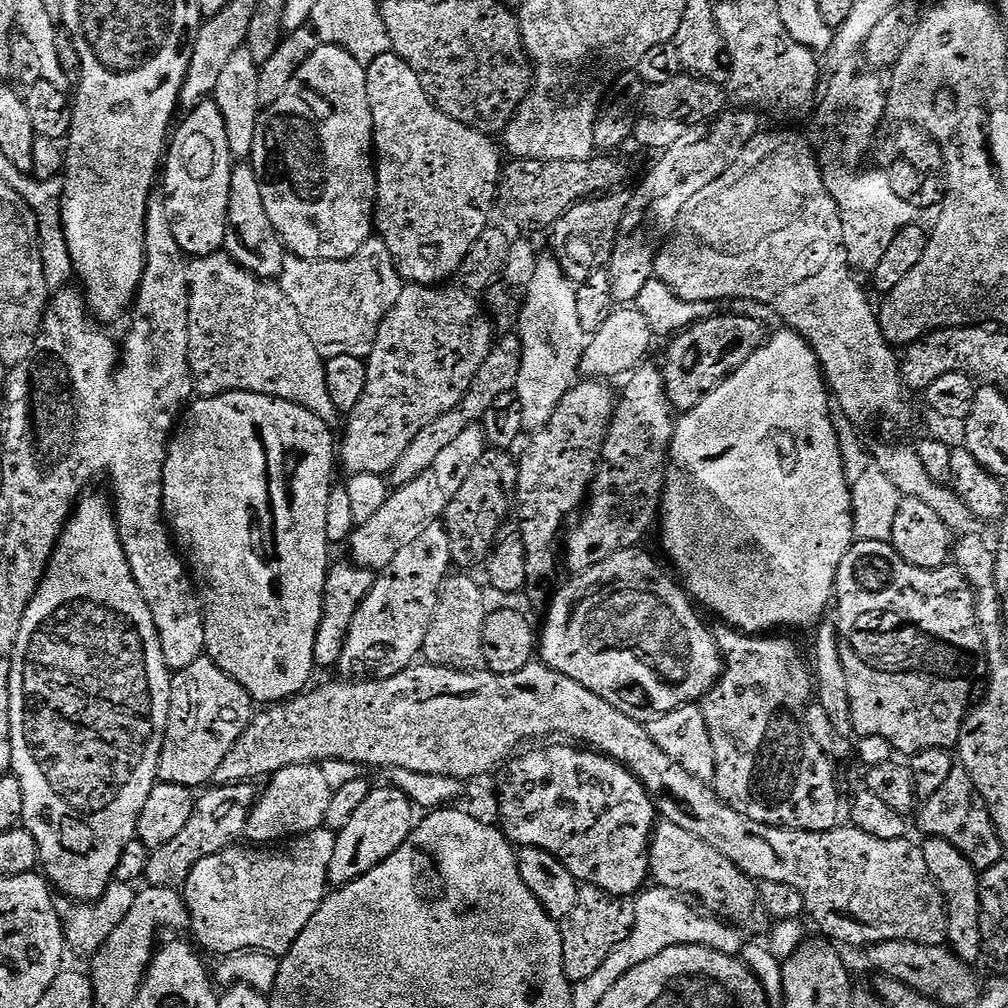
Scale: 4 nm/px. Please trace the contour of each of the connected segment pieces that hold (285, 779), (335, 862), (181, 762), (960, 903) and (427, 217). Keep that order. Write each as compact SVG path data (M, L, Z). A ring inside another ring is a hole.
M295 764L289 768L283 768L273 772L267 781L268 789L259 793L256 805L253 806L248 816L246 829L247 839L252 839L256 846L272 846L277 842L287 842L295 837L304 835L305 832L313 832L325 827L326 810L330 810L333 790L324 782L320 764Z
M387 786L387 788L376 788L356 809L352 812L352 817L344 824L344 829L337 831L334 842L334 854L330 858L330 868L328 870L328 882L332 886L343 886L362 878L374 866L381 864L416 827L418 823L417 809L404 794L397 789Z
M201 658L190 666L179 669L172 678L170 714L160 755L159 779L165 784L181 784L193 790L199 789L199 784L207 785L215 777L222 758L226 758L226 754L248 728L253 715L254 701L248 691L237 680L225 674L212 660Z
M928 838L922 844L928 875L936 881L946 905L946 944L953 955L966 965L981 963L982 934L980 933L980 881L977 869L953 844L945 840Z
M384 50L381 56L376 56L372 61L367 61L366 71L364 73L366 82L366 94L368 95L368 113L370 114L370 126L372 134L370 137L370 152L374 157L372 164L372 174L374 177L374 216L380 224L378 231L387 238L392 246L392 257L396 259L396 264L405 273L413 272L416 278L436 278L439 272L444 272L447 268L463 265L464 259L468 256L470 246L482 234L484 225L490 219L490 209L492 207L492 185L496 178L496 165L498 163L498 148L487 131L481 130L475 126L469 126L454 116L449 116L429 100L428 95L424 93L424 87L418 82L414 70L402 57L391 50Z

